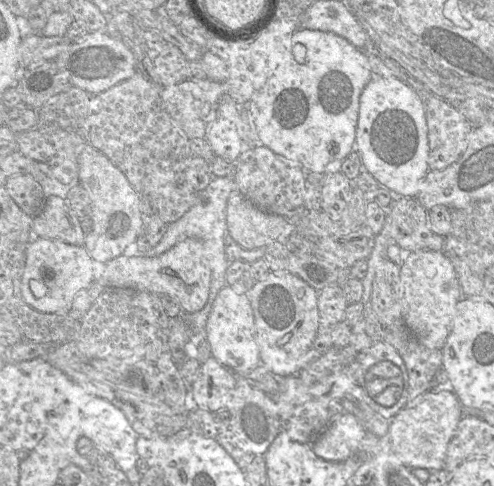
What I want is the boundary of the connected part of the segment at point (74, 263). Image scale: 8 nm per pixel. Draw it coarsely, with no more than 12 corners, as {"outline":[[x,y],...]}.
{"outline":[[33,237],[20,296],[68,312],[94,281],[84,245]]}

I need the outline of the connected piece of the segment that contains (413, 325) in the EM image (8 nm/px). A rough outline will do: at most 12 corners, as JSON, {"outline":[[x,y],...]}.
{"outline":[[443,251],[400,270],[403,322],[442,349],[462,295]]}

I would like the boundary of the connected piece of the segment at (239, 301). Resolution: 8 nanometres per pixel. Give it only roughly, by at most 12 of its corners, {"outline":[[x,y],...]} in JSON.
{"outline":[[218,292],[205,326],[234,373],[261,365],[248,294]]}

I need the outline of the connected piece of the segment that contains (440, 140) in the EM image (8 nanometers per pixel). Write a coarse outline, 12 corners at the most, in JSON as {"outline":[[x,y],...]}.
{"outline":[[424,97],[430,170],[464,153],[472,125],[444,99]]}

